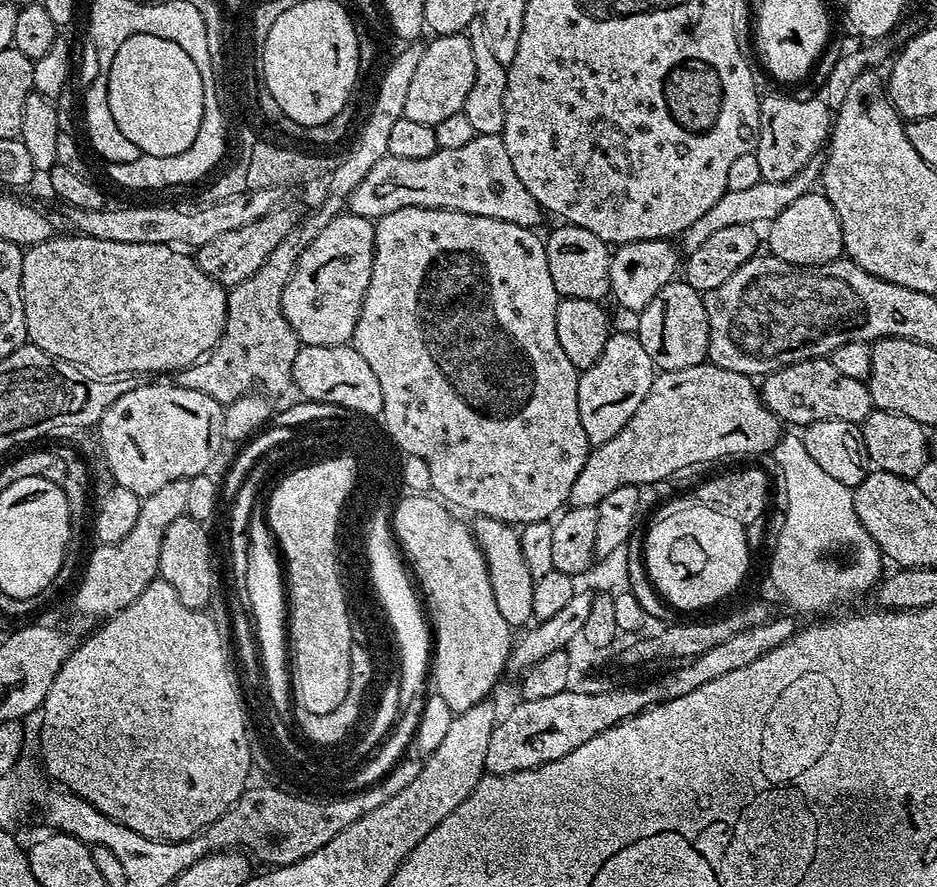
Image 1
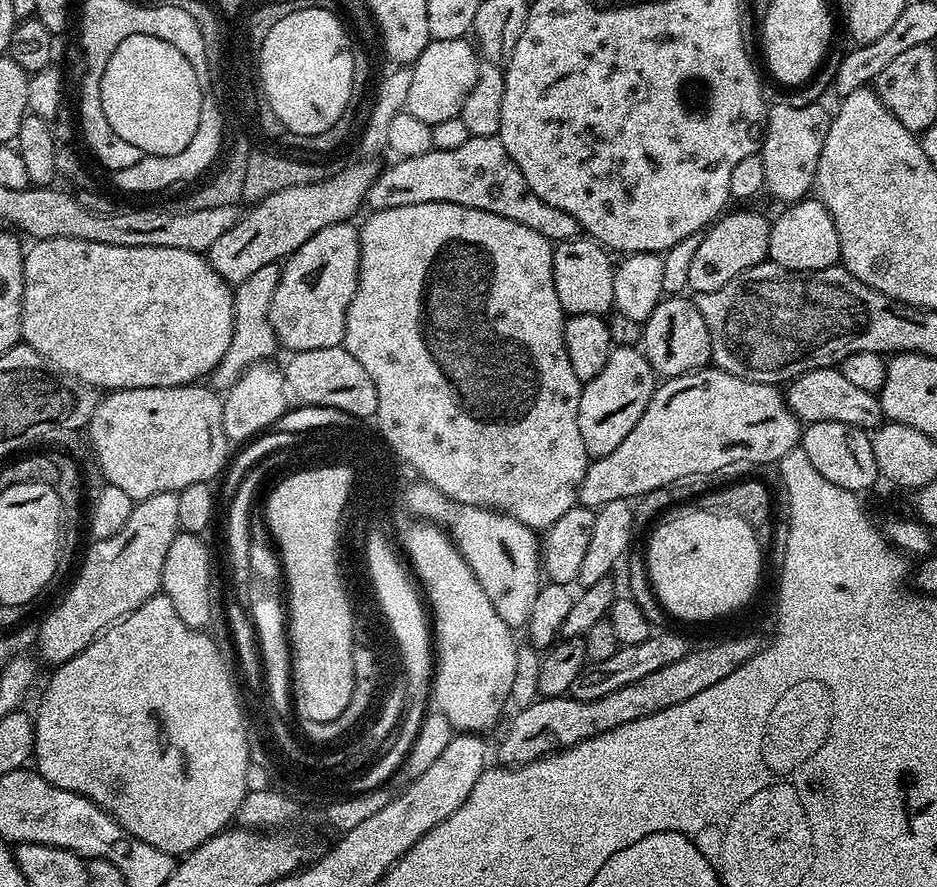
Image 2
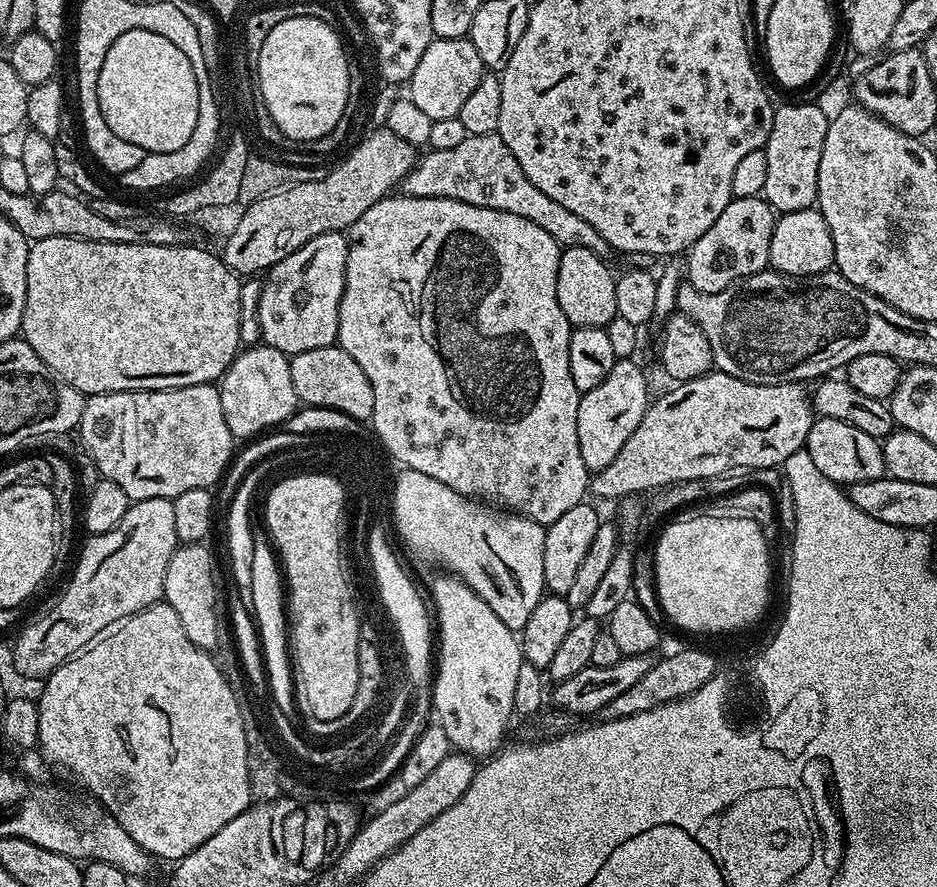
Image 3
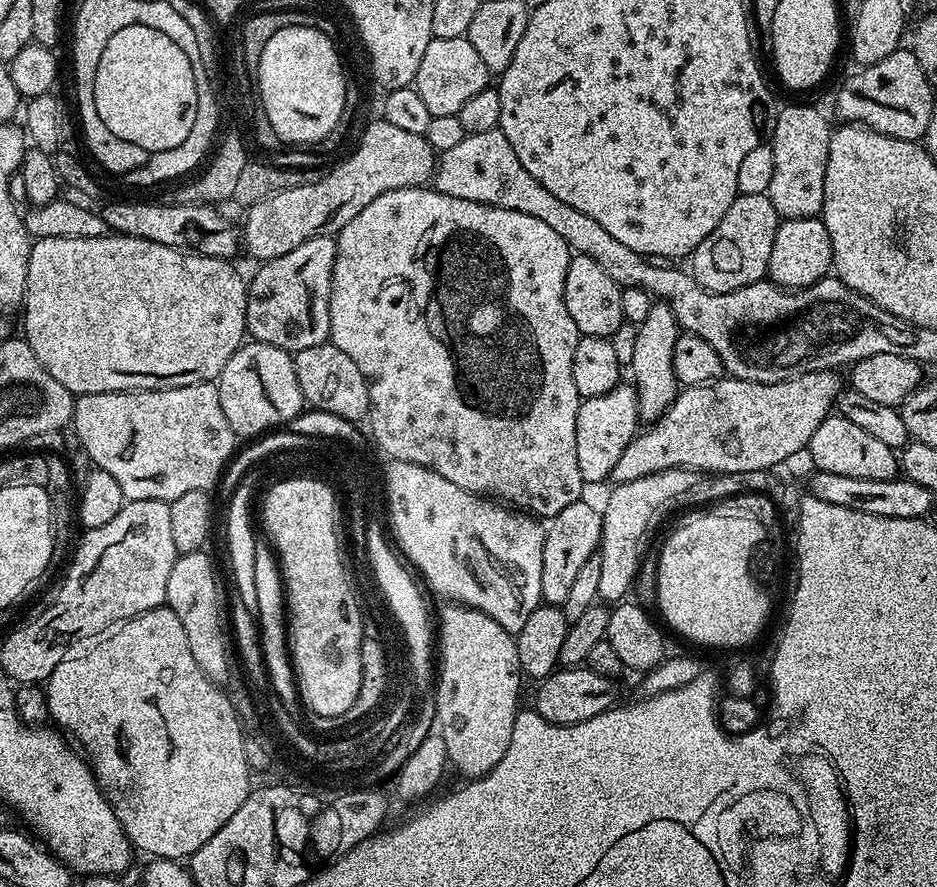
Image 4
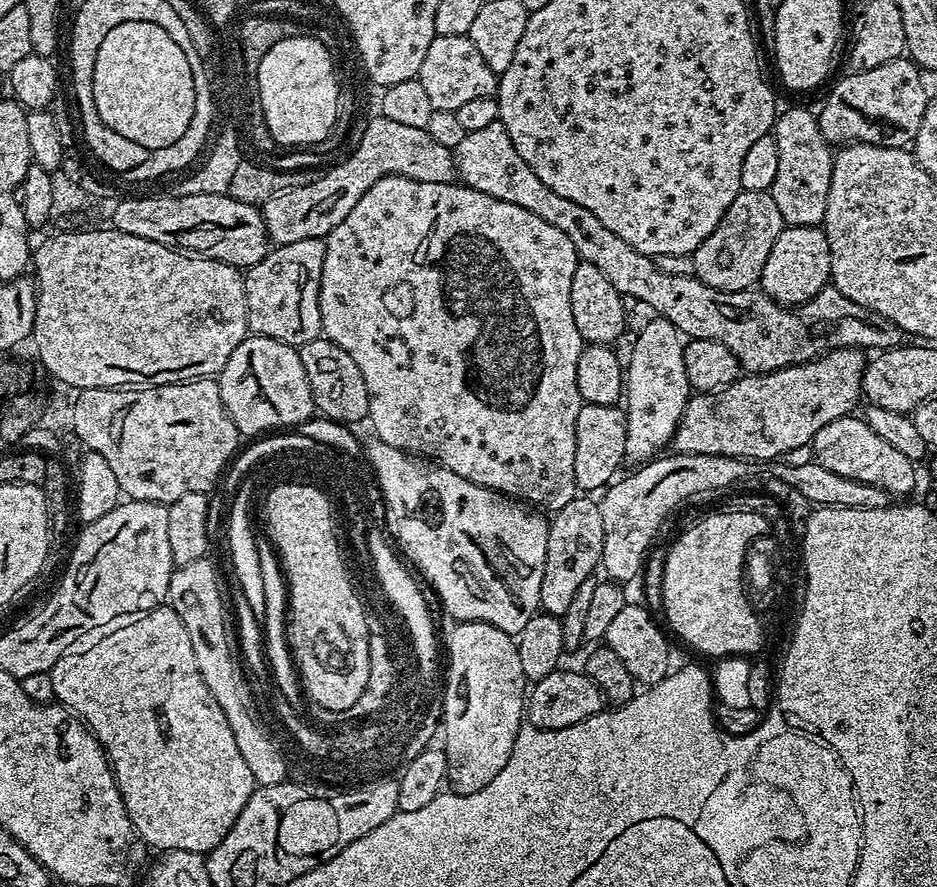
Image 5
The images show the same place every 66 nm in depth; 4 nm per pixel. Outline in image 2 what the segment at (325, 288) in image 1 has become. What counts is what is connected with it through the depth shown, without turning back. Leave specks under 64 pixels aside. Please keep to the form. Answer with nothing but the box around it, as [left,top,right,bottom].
[270,223,360,353]

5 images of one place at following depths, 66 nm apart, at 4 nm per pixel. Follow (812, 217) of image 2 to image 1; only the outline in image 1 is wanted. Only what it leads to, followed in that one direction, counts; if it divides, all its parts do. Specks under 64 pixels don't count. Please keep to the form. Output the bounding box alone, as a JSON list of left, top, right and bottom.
[767,190,844,268]

